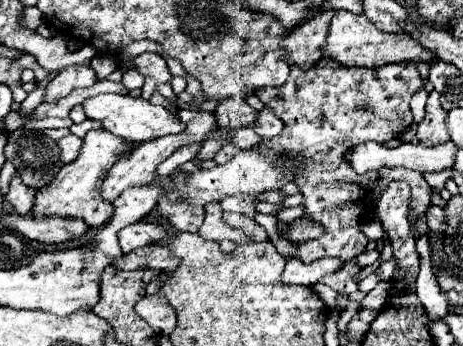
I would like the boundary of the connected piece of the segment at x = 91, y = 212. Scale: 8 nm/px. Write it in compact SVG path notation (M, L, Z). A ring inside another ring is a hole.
M90 130L84 138L80 156L64 166L64 172L60 172L60 176L56 176L56 180L48 186L42 188L40 192L36 192L36 204L32 214L34 216L64 216L64 218L80 218L84 220L88 226L96 228L104 222L108 222L114 214L114 204L110 200L102 198L102 180L108 176L108 170L122 158L128 158L132 154L130 148L130 140L124 140L112 132L106 130Z

